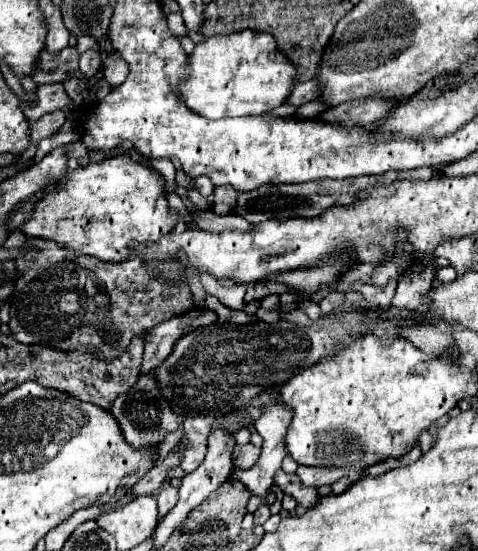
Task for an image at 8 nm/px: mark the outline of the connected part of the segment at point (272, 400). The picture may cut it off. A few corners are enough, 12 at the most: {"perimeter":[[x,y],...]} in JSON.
{"perimeter":[[279,387],[259,395],[263,415],[255,431],[261,457],[247,471],[235,469],[253,495],[269,495],[287,455],[285,435],[293,419]]}

